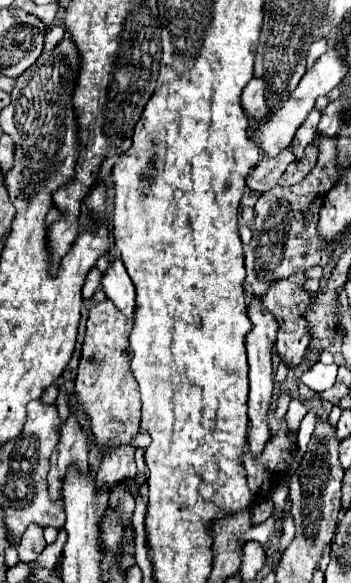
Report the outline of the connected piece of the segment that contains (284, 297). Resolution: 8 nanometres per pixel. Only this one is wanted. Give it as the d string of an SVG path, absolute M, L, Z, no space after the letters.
M292 275L288 279L278 279L274 281L266 295L264 295L264 309L270 309L270 313L276 317L280 329L278 329L278 337L276 337L276 351L280 353L282 361L286 365L298 365L304 357L304 351L308 347L310 341L310 331L312 327L306 321L306 313L308 313L308 305L312 301L312 293L304 291L304 283L306 283L306 275Z

